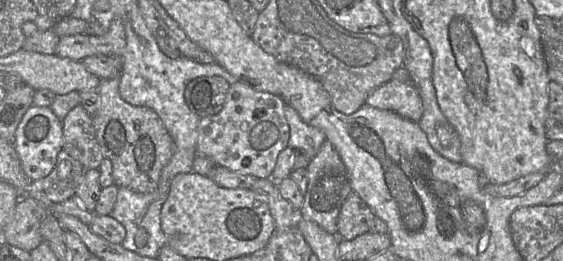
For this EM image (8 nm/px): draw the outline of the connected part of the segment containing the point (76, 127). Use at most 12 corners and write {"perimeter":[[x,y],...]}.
{"perimeter":[[79,104],[62,121],[63,147],[84,170],[104,156]]}

